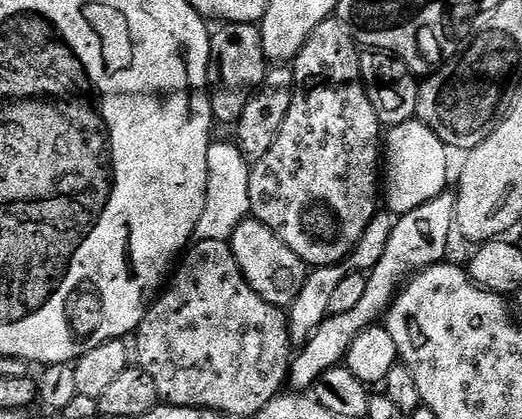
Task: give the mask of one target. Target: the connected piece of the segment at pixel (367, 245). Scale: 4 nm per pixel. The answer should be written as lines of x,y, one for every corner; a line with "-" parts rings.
384,209
375,215
366,225
366,233
358,237
358,245
346,256
343,263
337,263
330,267
318,267
308,272
308,280
302,285
302,293
292,302
290,308
290,330
293,344
300,345
311,336
312,332
329,318
330,297
334,294
334,289
342,277
349,273
372,273
375,272
378,261
382,261
382,253
386,253
386,245
390,241
390,233
394,233
394,225
397,216
391,211

